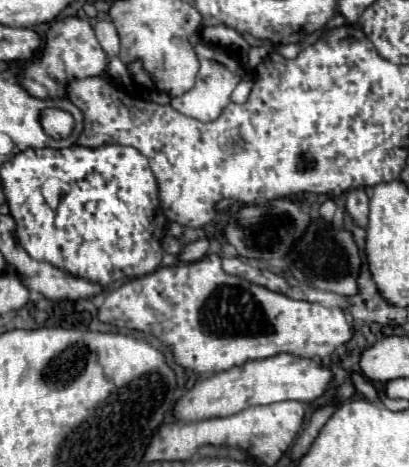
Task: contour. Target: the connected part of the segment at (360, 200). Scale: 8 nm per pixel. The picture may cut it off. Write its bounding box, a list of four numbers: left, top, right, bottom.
[347,189,369,227]

